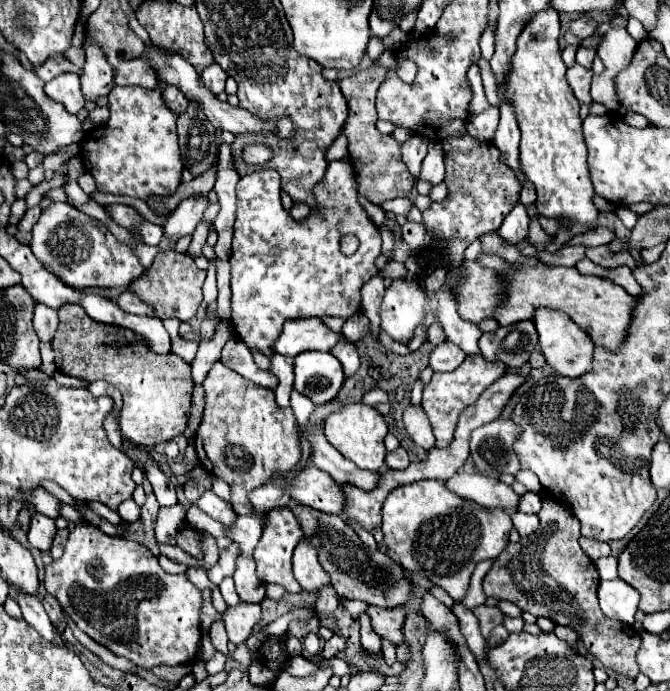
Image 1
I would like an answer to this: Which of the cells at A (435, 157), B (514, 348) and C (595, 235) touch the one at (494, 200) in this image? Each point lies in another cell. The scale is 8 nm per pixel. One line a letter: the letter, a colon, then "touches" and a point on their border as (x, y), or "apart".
A: touches (443, 160)
B: apart
C: apart

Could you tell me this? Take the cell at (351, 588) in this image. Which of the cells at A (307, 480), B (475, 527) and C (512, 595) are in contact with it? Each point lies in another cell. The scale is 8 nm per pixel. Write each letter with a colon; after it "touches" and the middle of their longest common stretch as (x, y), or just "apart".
A: touches (319, 510)
B: touches (400, 563)
C: apart

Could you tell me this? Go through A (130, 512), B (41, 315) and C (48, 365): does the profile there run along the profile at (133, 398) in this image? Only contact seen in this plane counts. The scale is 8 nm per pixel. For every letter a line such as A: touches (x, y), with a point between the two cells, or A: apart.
A: apart
B: touches (57, 325)
C: touches (54, 355)

